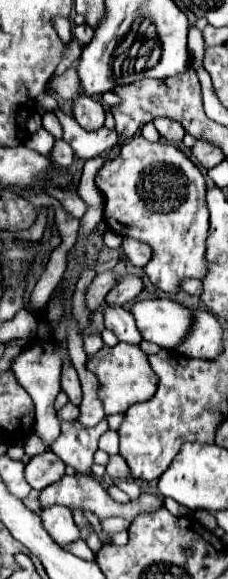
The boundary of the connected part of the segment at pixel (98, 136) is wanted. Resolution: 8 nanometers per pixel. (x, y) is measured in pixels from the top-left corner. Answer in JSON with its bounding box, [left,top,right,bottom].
[55,109,120,160]

